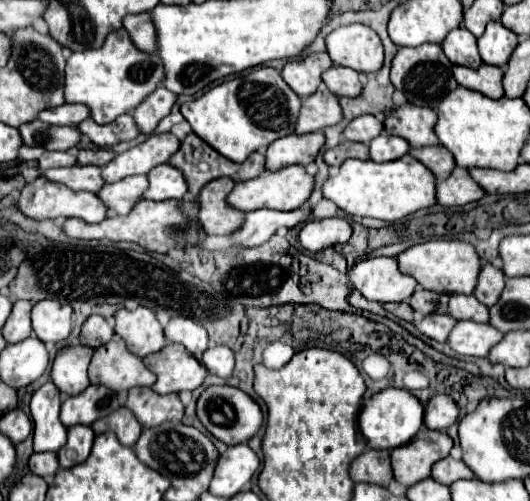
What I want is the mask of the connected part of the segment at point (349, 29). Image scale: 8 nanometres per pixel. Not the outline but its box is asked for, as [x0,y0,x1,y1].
[326,25,384,73]

